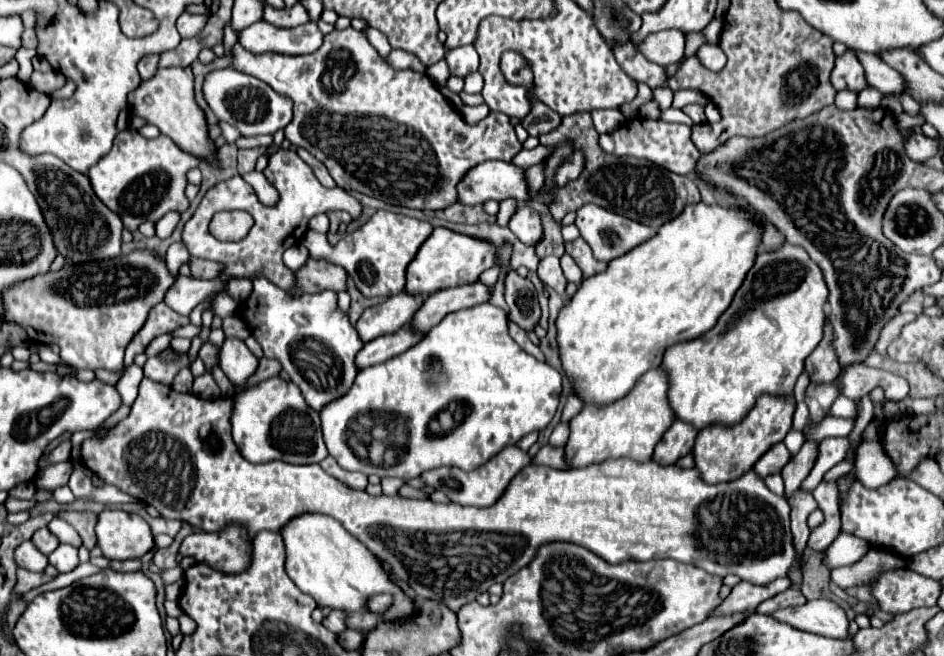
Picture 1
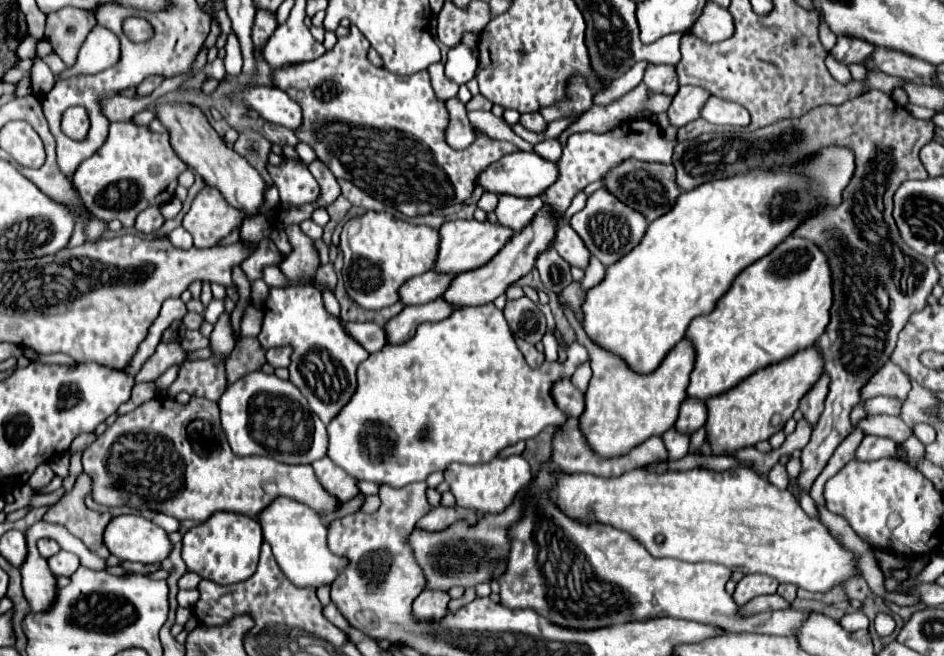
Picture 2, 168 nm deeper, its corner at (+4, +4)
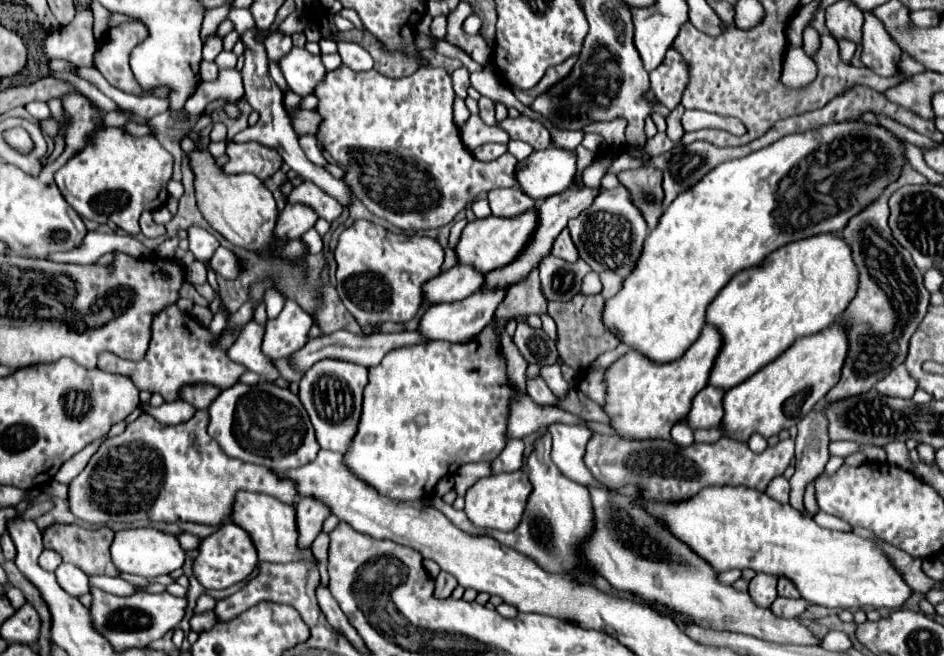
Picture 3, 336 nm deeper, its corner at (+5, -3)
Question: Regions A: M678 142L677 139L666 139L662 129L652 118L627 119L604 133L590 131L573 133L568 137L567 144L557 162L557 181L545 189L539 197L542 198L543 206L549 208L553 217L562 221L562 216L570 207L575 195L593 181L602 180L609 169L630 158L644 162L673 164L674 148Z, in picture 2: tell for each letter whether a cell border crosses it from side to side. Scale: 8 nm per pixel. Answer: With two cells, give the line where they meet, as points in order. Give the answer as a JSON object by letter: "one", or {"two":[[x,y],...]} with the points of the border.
{"A":"one"}

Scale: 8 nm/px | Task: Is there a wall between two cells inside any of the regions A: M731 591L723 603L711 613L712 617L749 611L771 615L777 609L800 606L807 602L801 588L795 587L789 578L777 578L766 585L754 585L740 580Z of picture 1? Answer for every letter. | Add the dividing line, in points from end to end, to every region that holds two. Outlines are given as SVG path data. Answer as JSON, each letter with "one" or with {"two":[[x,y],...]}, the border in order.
{"A":{"two":[[793,585],[764,600],[756,610]]}}

